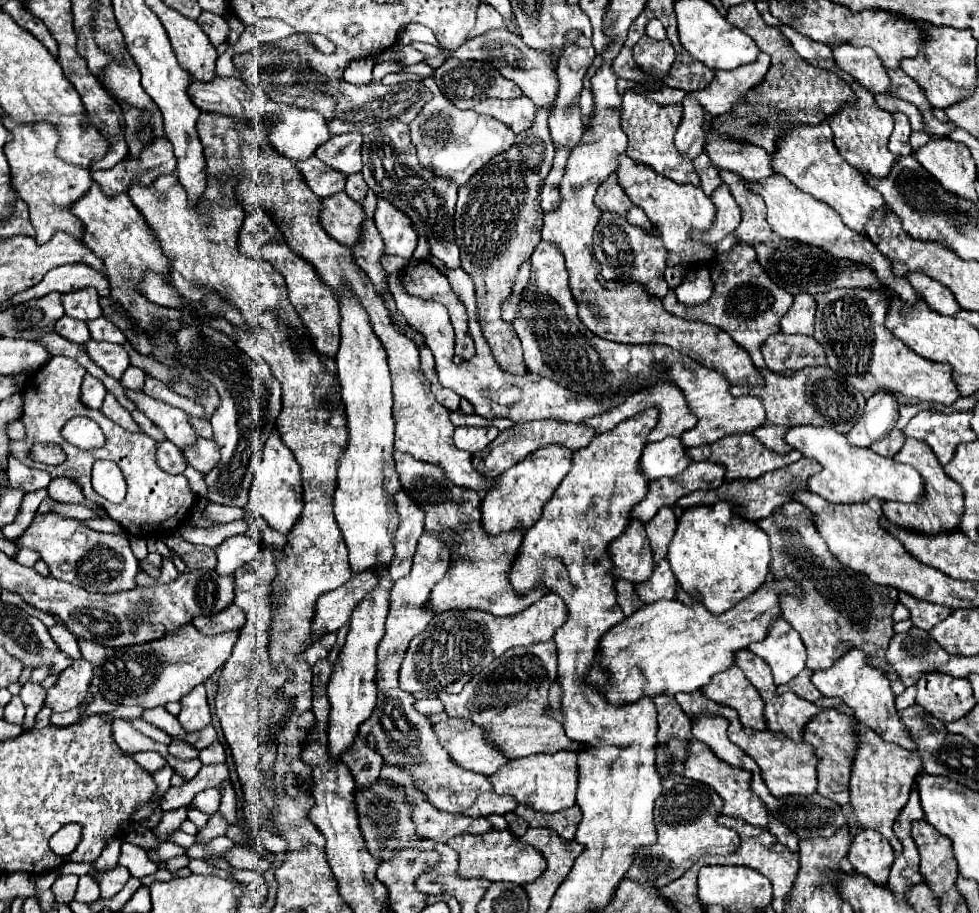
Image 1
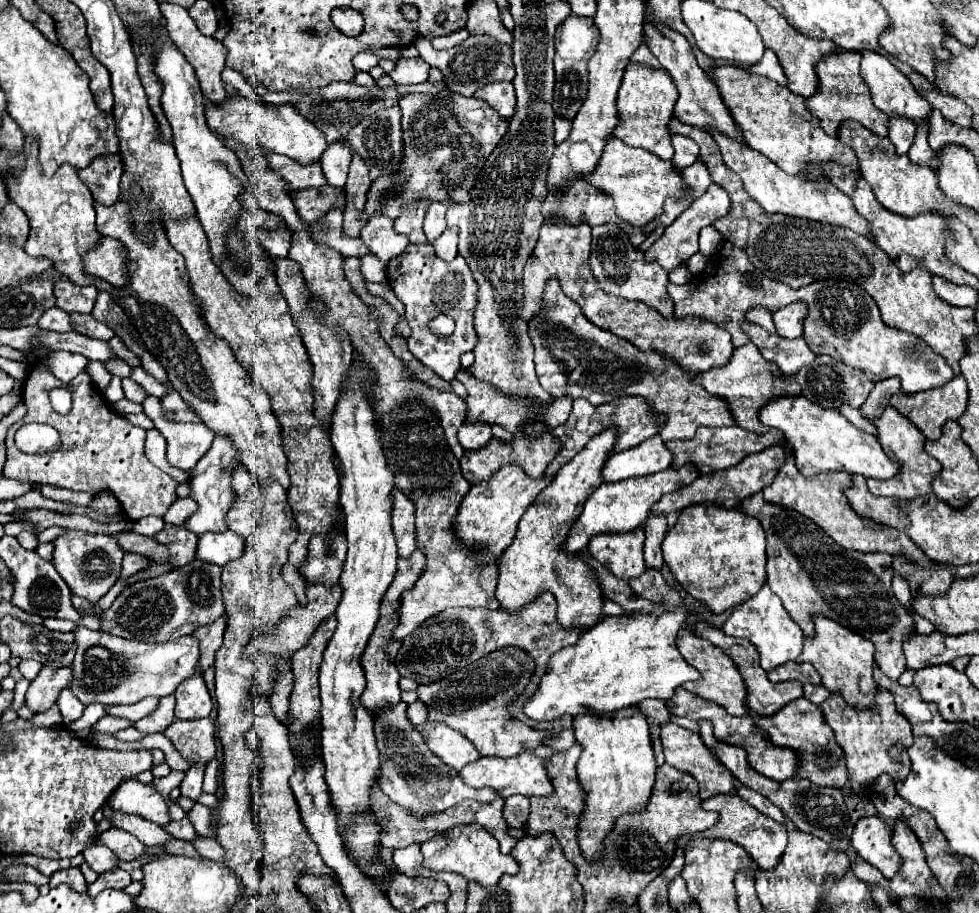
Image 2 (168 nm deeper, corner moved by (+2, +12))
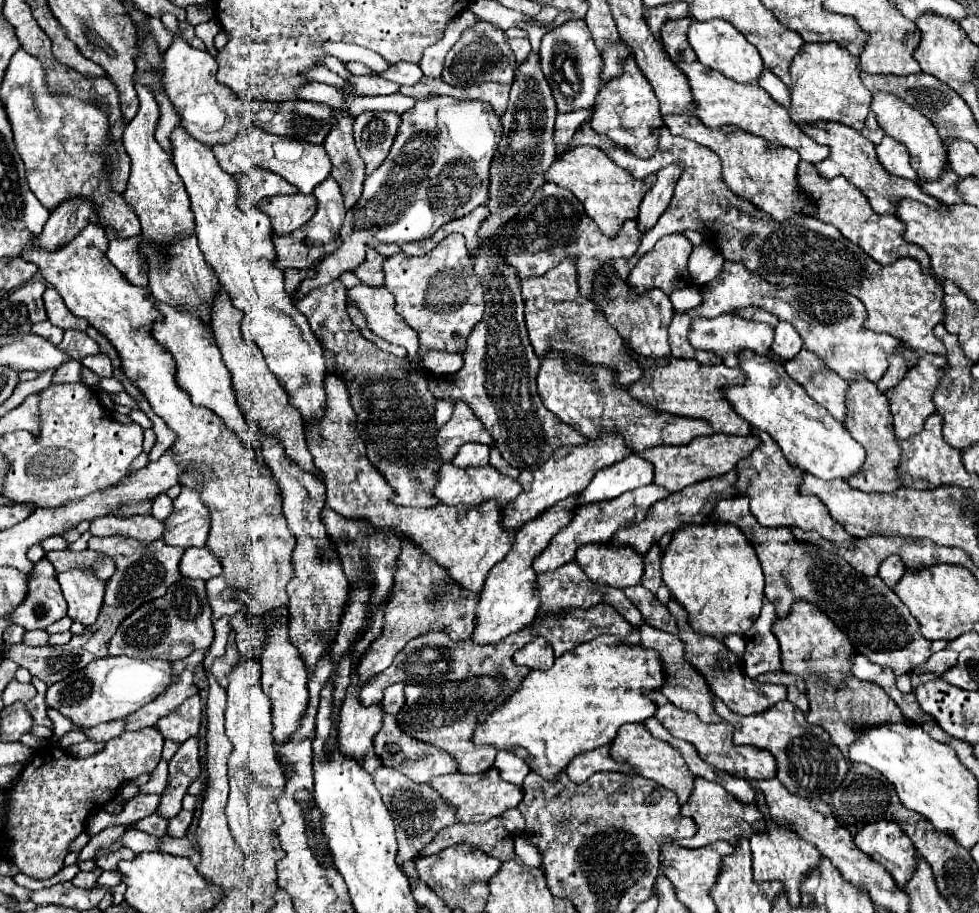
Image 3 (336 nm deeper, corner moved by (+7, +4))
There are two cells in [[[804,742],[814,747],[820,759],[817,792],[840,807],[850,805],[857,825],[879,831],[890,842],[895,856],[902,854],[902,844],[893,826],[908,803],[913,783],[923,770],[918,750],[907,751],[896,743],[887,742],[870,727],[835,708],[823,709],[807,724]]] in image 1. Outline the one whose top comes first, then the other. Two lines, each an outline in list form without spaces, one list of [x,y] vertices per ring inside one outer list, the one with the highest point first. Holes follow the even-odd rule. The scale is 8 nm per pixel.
[[[835,708],[823,709],[808,723],[804,733],[804,742],[814,747],[820,761],[818,763],[818,789],[823,797],[834,801],[840,807],[846,807],[850,802],[850,778],[852,763],[860,745],[859,721]]]
[[[859,724],[860,745],[852,763],[850,802],[853,820],[863,829],[879,831],[890,842],[895,856],[903,853],[895,835],[894,823],[908,803],[913,783],[923,770],[918,750],[907,751],[902,746],[887,742],[883,736],[864,724]]]

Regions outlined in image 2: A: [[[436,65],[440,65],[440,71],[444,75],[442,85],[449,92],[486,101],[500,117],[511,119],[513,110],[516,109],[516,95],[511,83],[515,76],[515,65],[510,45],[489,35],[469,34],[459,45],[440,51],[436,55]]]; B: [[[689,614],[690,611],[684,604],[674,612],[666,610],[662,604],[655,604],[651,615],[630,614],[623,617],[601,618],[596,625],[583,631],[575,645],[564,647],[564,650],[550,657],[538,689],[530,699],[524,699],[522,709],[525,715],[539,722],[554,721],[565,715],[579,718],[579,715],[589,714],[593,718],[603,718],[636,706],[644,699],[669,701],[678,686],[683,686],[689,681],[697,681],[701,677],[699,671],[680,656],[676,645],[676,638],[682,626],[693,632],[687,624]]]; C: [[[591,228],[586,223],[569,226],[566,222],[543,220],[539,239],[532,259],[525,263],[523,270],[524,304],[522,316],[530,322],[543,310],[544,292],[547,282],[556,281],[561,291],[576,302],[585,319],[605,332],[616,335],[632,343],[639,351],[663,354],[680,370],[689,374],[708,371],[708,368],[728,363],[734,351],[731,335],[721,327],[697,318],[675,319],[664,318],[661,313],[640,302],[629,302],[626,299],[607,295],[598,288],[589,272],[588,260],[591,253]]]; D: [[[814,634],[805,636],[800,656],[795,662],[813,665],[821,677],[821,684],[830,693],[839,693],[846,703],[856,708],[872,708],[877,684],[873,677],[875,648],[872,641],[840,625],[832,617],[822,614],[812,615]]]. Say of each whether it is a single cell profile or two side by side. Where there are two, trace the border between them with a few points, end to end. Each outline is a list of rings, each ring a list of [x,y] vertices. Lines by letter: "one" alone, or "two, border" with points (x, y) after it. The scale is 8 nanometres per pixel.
A: two, border (510, 82), (508, 80), (488, 82), (478, 88), (473, 96)
B: one
C: one
D: one

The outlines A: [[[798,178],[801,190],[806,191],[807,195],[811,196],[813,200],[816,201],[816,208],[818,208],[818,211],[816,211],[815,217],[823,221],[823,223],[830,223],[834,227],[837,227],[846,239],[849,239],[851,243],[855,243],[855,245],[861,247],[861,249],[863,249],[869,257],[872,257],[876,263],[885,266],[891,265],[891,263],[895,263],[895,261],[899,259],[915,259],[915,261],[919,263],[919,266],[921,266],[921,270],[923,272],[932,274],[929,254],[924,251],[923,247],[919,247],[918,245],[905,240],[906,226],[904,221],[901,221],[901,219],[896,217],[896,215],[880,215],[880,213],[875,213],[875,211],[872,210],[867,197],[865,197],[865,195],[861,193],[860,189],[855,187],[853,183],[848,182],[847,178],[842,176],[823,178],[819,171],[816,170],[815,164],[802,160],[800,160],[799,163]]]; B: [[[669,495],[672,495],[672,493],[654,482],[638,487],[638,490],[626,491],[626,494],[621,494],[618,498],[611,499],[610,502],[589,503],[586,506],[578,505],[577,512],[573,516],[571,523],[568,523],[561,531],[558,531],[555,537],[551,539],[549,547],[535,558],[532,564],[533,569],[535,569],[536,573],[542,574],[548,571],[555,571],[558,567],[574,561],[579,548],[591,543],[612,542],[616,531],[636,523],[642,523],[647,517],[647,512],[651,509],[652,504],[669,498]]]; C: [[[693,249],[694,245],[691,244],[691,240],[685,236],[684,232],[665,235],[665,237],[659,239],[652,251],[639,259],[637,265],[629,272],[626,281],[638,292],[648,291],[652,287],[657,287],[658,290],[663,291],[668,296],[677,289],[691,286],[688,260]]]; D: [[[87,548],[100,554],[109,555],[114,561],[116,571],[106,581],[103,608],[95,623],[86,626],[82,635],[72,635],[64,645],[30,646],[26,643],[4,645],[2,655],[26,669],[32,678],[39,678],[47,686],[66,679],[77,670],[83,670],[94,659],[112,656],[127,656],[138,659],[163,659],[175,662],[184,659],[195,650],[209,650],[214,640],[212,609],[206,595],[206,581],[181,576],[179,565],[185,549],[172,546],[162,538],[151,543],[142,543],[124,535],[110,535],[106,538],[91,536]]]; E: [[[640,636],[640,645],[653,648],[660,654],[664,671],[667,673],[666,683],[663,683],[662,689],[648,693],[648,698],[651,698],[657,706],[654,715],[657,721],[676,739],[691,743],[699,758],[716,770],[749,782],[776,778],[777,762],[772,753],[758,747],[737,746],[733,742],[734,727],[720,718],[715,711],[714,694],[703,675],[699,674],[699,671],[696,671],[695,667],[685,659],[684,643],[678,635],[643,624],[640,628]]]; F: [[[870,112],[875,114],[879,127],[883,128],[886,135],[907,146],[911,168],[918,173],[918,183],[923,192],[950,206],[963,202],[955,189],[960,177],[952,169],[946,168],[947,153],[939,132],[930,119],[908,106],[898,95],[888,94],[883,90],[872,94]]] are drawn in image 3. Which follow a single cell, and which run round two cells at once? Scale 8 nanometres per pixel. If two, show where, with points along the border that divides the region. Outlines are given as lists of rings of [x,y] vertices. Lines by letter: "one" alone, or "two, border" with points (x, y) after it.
A: one
B: one
C: one
D: two, border (182, 577), (160, 596), (133, 610), (116, 627), (106, 644), (108, 654)
E: two, border (661, 690), (677, 707), (693, 711), (704, 722), (723, 721)
F: two, border (946, 168), (933, 180), (918, 180)

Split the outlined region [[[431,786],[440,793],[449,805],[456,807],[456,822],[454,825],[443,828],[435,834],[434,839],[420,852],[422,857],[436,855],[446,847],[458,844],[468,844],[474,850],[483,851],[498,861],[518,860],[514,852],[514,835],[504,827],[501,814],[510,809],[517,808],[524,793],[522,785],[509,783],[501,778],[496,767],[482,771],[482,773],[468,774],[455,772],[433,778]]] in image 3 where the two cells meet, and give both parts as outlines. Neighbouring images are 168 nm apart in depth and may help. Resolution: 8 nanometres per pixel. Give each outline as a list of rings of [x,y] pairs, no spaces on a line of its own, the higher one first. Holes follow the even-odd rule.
[[[496,767],[482,771],[482,773],[468,774],[455,772],[433,778],[431,786],[440,793],[449,805],[456,807],[456,822],[485,823],[492,817],[500,816],[510,809],[517,808],[524,793],[522,785],[509,783],[501,778],[501,773]]]
[[[501,816],[492,817],[485,823],[460,823],[443,828],[420,852],[422,857],[436,855],[446,847],[468,844],[474,850],[483,851],[498,861],[518,860],[514,852],[514,835],[504,827]]]

